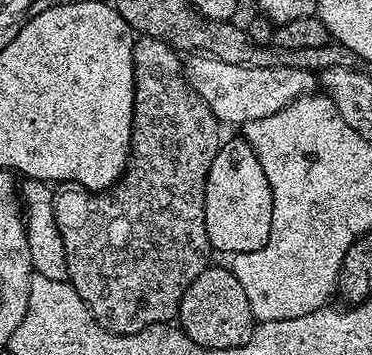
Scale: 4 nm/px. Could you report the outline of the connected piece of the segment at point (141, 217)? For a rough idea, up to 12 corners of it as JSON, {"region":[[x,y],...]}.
{"region":[[135,38],[130,160],[54,192],[66,278],[117,335],[211,262],[218,118]]}

